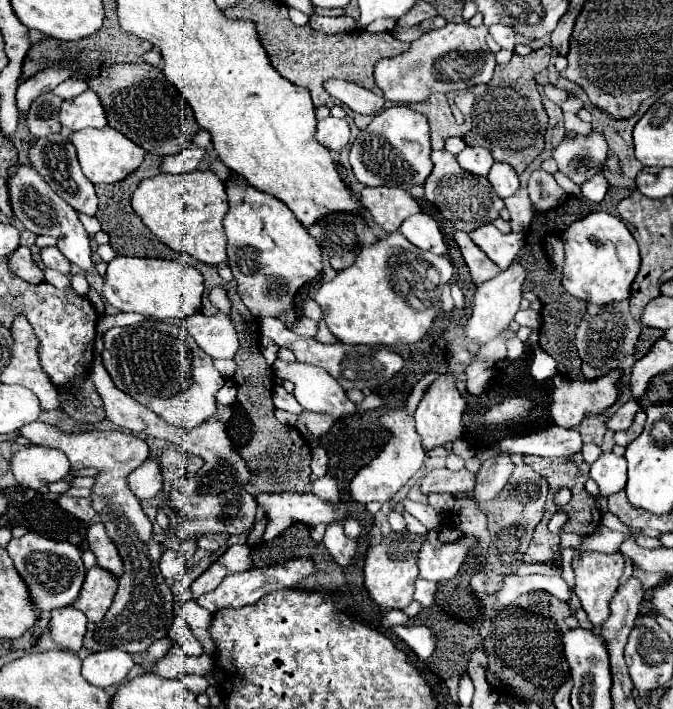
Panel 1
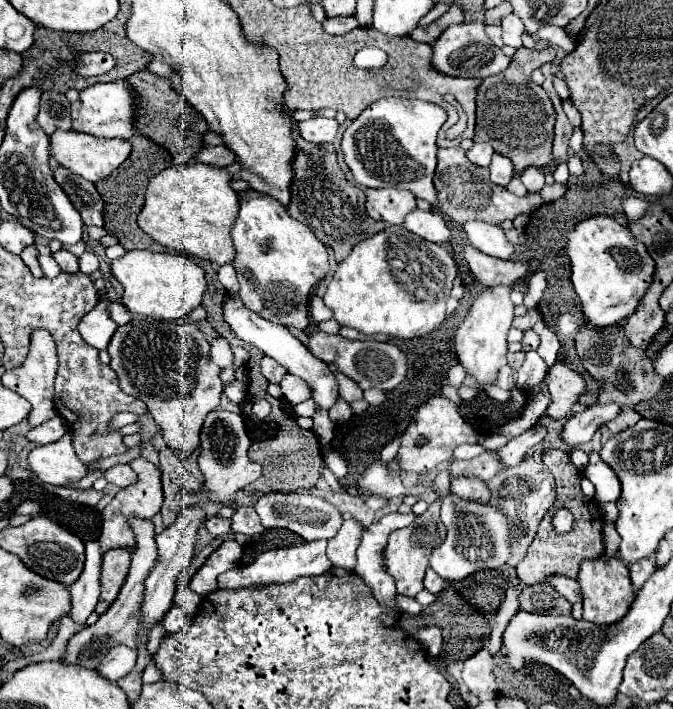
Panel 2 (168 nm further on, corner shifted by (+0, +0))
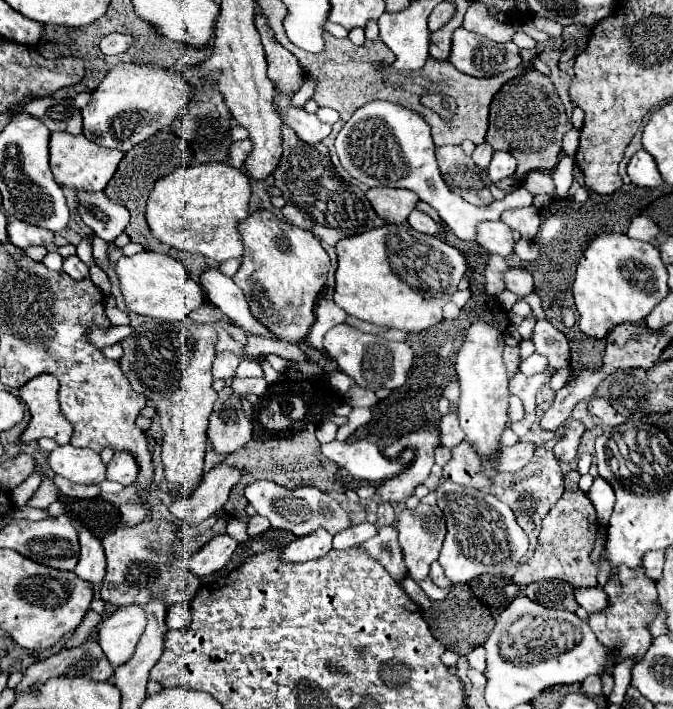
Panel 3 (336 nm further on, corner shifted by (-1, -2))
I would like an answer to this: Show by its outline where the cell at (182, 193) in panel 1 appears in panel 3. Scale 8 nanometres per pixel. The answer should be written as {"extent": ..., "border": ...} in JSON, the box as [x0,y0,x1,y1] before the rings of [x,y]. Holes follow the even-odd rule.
{"extent":[145,162,251,262],"border":[[[223,162],[195,164],[179,168],[155,182],[145,216],[157,240],[225,262],[243,254],[243,242],[237,228],[249,216],[249,196],[251,184],[243,170]]]}

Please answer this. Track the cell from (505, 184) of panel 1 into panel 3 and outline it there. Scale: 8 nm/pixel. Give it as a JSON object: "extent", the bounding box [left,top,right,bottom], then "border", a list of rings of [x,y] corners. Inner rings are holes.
{"extent":[489,152,517,182],"border":[[[495,152],[493,160],[489,164],[489,178],[493,182],[509,178],[509,176],[515,174],[515,166],[517,166],[517,162],[515,162],[515,158],[511,154],[507,154],[507,152]]]}

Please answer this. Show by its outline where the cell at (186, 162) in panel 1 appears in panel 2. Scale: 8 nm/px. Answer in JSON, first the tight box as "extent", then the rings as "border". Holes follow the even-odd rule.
{"extent":[194,146,236,168],"border":[[[204,146],[200,152],[198,152],[198,156],[194,156],[194,160],[196,162],[202,162],[202,164],[212,164],[212,166],[218,166],[218,168],[222,168],[222,166],[228,166],[228,164],[232,164],[236,158],[234,158],[234,154],[224,146],[216,146],[216,148],[208,148],[208,146]]]}

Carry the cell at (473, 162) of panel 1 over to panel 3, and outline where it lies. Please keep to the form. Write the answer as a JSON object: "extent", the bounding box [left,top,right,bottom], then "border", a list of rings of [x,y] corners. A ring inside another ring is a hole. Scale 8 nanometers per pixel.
{"extent":[473,144,493,168],"border":[[[479,144],[479,146],[475,148],[475,152],[473,152],[473,160],[475,160],[475,164],[477,164],[479,168],[489,166],[491,156],[493,156],[493,150],[491,150],[491,146],[487,146],[487,144]]]}

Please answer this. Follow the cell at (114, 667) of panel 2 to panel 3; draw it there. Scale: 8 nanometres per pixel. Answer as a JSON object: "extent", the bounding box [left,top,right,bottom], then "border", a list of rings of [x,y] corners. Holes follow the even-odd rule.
{"extent":[99,606,147,666],"border":[[[117,606],[111,610],[107,620],[99,630],[99,646],[113,666],[121,666],[127,662],[137,646],[139,636],[147,626],[147,616],[143,606]]]}

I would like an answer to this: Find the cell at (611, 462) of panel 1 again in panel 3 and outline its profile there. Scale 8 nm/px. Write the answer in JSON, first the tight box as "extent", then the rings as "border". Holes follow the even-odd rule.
{"extent":[587,478,615,526],"border":[[[595,478],[587,496],[589,496],[589,500],[593,502],[593,506],[597,510],[599,524],[607,526],[607,518],[611,516],[611,510],[613,510],[613,504],[615,504],[615,494],[613,494],[609,482],[605,482],[603,478]]]}

